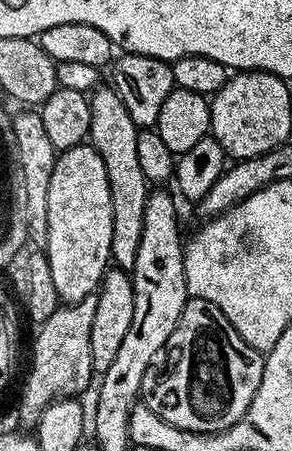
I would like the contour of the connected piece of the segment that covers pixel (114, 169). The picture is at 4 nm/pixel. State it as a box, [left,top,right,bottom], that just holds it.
[90,85,151,272]

